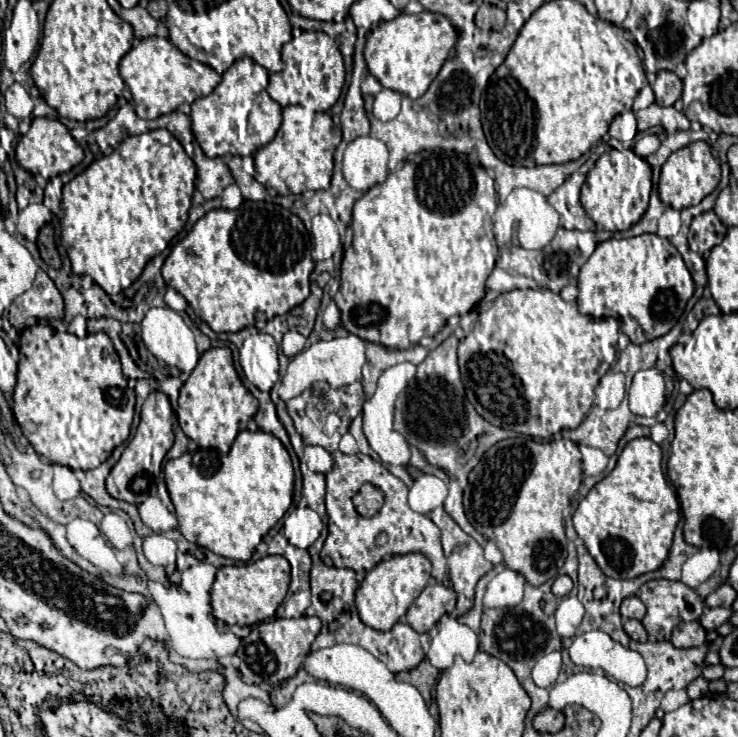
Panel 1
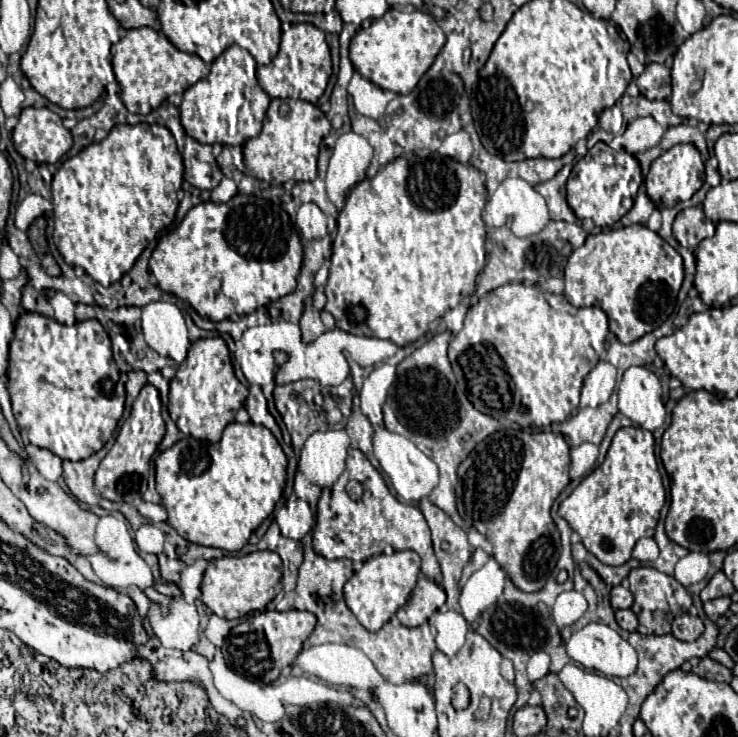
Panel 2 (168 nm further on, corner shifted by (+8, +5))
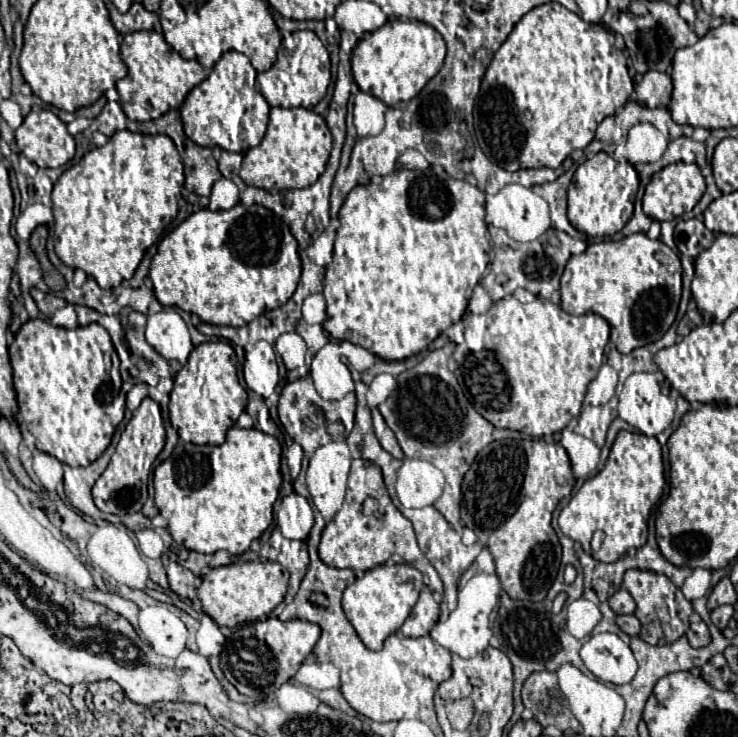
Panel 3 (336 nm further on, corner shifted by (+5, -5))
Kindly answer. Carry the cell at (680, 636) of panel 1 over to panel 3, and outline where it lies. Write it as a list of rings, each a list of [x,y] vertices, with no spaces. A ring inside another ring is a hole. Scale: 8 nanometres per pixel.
[[[705,622],[691,624],[687,630],[687,640],[691,646],[707,646],[711,642],[711,634],[709,634],[707,624]]]

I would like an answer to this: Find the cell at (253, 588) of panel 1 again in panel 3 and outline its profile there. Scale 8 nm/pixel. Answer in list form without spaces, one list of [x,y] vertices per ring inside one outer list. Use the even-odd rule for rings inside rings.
[[[235,562],[229,566],[213,568],[203,576],[197,596],[203,604],[203,612],[209,614],[219,626],[237,626],[245,622],[255,622],[267,616],[275,606],[279,606],[287,592],[289,574],[279,562]]]

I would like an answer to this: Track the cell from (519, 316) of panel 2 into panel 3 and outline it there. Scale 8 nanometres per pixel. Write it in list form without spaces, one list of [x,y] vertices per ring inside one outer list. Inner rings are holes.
[[[520,289],[522,292],[516,290],[515,293],[513,290],[513,294],[495,302],[485,314],[465,316],[465,342],[469,346],[487,346],[487,350],[495,350],[495,358],[499,358],[499,366],[503,366],[503,374],[507,374],[507,386],[511,386],[511,402],[507,402],[507,410],[487,410],[483,402],[475,402],[475,410],[485,420],[491,418],[495,428],[519,430],[537,438],[543,434],[549,438],[555,432],[561,432],[571,422],[571,418],[581,412],[585,390],[603,364],[603,350],[609,342],[609,324],[599,314],[573,316],[563,312],[561,306],[541,298],[527,302],[527,292]]]

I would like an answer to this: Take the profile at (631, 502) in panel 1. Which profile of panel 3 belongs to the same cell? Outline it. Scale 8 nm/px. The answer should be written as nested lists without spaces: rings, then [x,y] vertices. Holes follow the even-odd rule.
[[[621,430],[611,446],[605,468],[587,478],[579,492],[559,514],[559,528],[565,536],[581,542],[583,550],[601,562],[615,562],[631,548],[641,548],[647,542],[647,520],[651,506],[661,498],[665,486],[663,458],[657,438],[639,432]],[[597,530],[605,532],[603,548],[593,550],[591,538]]]

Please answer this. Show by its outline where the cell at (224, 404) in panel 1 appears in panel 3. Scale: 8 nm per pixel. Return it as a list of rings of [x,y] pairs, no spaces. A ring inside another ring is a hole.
[[[203,342],[193,348],[187,364],[173,378],[169,418],[180,439],[193,444],[219,446],[247,406],[247,392],[237,380],[237,356],[227,342]]]

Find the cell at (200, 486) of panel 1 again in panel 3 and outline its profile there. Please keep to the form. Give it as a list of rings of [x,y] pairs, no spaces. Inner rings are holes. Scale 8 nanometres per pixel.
[[[237,428],[227,432],[227,440],[221,446],[199,446],[199,444],[179,444],[171,456],[161,462],[153,472],[155,504],[161,516],[167,520],[167,530],[175,542],[183,544],[187,550],[201,554],[215,554],[217,550],[227,550],[231,554],[243,554],[249,544],[257,540],[273,522],[273,504],[279,496],[281,486],[281,444],[275,436],[261,430]]]

